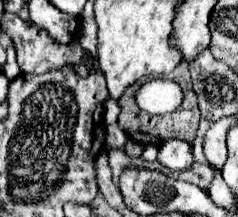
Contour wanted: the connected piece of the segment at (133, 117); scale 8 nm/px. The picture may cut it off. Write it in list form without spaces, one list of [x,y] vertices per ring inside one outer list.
[[[182,61],[172,73],[166,75],[166,79],[176,81],[176,83],[182,87],[182,91],[184,91],[182,105],[180,105],[176,111],[172,111],[172,113],[166,113],[166,115],[158,115],[158,117],[156,117],[156,115],[150,115],[150,113],[146,113],[146,111],[142,111],[140,107],[136,107],[136,103],[134,103],[134,91],[138,89],[138,83],[130,85],[130,87],[124,91],[124,95],[118,99],[118,103],[120,103],[118,123],[120,123],[120,127],[128,133],[128,137],[132,137],[132,139],[138,141],[138,143],[144,143],[144,145],[148,145],[148,143],[160,145],[160,143],[164,143],[164,141],[168,141],[168,139],[184,139],[184,141],[188,141],[188,143],[194,141],[194,135],[196,135],[196,129],[198,129],[200,111],[198,111],[198,103],[196,103],[196,93],[192,91],[192,85],[190,85],[188,63]]]

